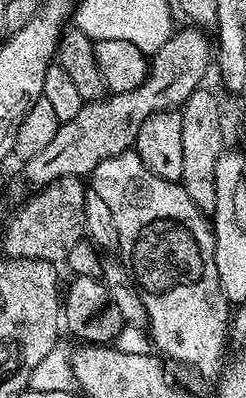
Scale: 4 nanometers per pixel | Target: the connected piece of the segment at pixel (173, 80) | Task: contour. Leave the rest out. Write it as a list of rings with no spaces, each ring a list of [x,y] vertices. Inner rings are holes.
[[[187,25],[187,30],[175,29],[173,35],[153,55],[148,66],[146,79],[140,88],[132,88],[132,92],[120,92],[82,105],[80,112],[72,116],[72,120],[59,125],[56,136],[36,156],[25,159],[26,178],[41,188],[61,178],[85,179],[100,164],[100,160],[108,160],[117,154],[131,149],[140,132],[140,126],[148,116],[156,112],[164,112],[180,108],[192,96],[194,90],[203,85],[202,77],[206,69],[212,66],[212,42],[206,39],[207,31],[197,25]]]

